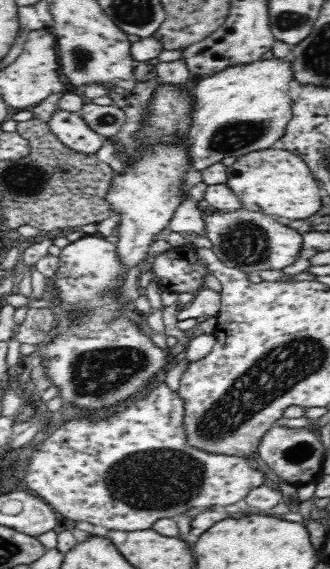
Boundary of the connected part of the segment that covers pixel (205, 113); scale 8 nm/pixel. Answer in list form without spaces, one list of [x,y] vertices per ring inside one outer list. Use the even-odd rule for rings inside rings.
[[[273,56],[273,58],[260,58],[248,64],[234,64],[226,66],[224,70],[216,72],[202,79],[193,88],[193,113],[191,114],[191,127],[185,142],[189,144],[189,155],[194,169],[204,170],[211,164],[220,162],[228,156],[241,157],[242,155],[272,148],[277,140],[284,136],[286,127],[293,117],[293,102],[289,96],[289,84],[294,81],[292,62]]]

